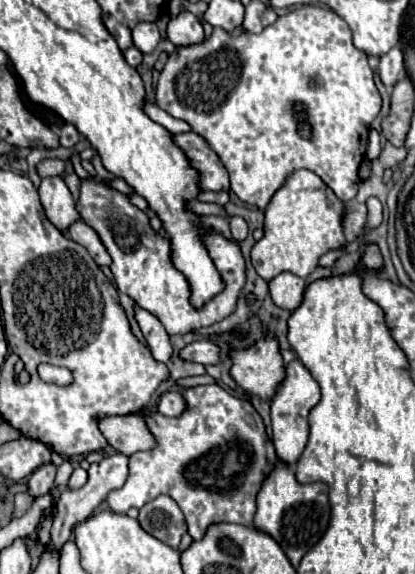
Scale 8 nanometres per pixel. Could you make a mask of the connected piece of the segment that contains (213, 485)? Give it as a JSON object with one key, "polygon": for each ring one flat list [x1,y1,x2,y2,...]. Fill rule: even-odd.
{"polygon":[[219,384,209,386,195,386,181,392,185,398,185,412,175,418,161,416,159,412,147,414,145,422,149,432,155,438,155,448,147,452,135,452,129,456,129,478,123,488,109,492,107,504,113,512,125,514,131,506,141,508,149,500,153,500,159,494,171,496,181,512,185,514,187,530,193,540,201,540,207,526,217,522,237,522,245,526,253,526,253,514,255,514,255,496,261,488,263,478,269,474,273,462,275,462,275,448,267,438,263,418,257,414,257,410,251,406,249,400,241,400,225,392],[225,450,239,450,239,458,235,462,235,468,223,466]]}

